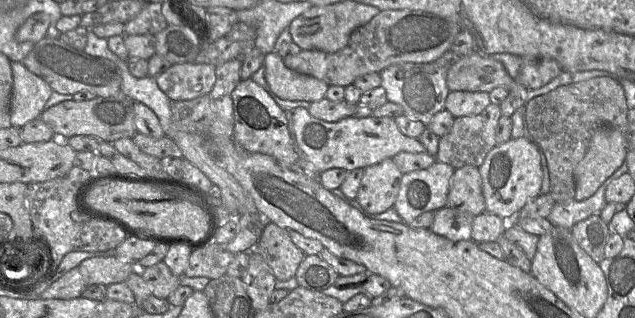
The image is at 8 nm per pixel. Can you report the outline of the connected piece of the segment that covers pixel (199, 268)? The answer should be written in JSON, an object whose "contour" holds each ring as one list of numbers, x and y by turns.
{"contour":[[215,242,191,252,189,264,184,275,190,278,219,278,226,274,228,266,234,258,234,253,223,249,221,245]]}

